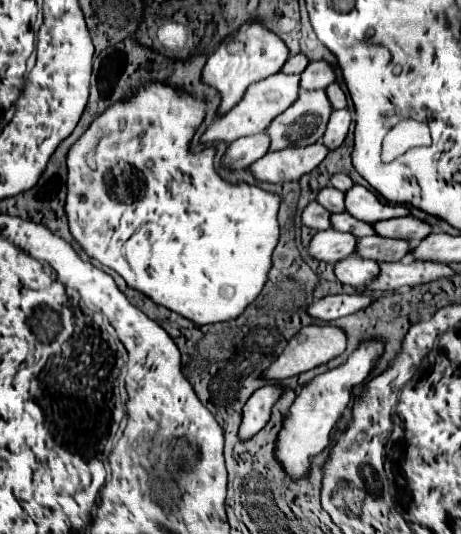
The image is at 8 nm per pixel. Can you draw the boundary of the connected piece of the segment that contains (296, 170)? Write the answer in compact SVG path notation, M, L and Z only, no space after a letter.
M322 143L306 147L288 147L266 153L254 165L250 165L248 171L256 181L268 181L268 183L298 181L302 175L310 173L326 155L328 149Z

